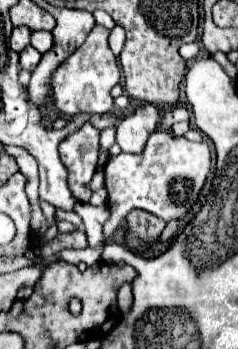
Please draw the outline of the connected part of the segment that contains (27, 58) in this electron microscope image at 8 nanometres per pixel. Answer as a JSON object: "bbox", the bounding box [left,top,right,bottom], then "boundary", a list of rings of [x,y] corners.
{"bbox":[20,45,40,71],"boundary":[[[28,45],[22,53],[20,53],[20,65],[24,67],[24,69],[28,69],[28,71],[32,71],[36,65],[38,65],[38,61],[40,61],[40,53],[32,47],[32,45]]]}

